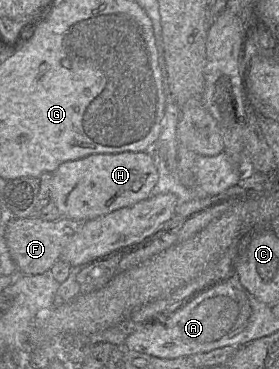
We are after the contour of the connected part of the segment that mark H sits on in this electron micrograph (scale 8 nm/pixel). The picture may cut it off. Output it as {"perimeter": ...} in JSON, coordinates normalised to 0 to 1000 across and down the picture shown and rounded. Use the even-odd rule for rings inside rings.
{"perimeter":[[[534,409],[330,417],[229,439],[186,469],[179,534],[226,591],[305,602],[530,539],[566,485]]]}

